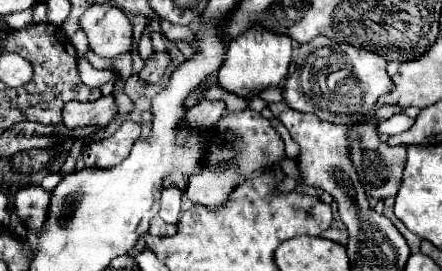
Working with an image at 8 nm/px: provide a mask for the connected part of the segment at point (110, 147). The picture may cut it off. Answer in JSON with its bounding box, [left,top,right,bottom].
[82,121,142,169]

